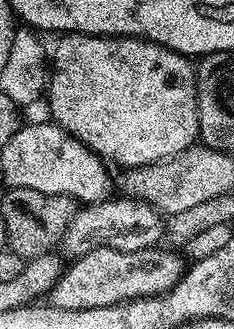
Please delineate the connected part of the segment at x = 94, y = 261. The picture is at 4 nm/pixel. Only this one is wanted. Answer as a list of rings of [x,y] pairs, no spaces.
[[[94,248],[86,256],[63,267],[60,279],[48,289],[47,305],[62,310],[106,308],[130,298],[144,298],[169,290],[186,269],[186,262],[177,251],[153,248],[138,252],[118,252],[112,248]]]

